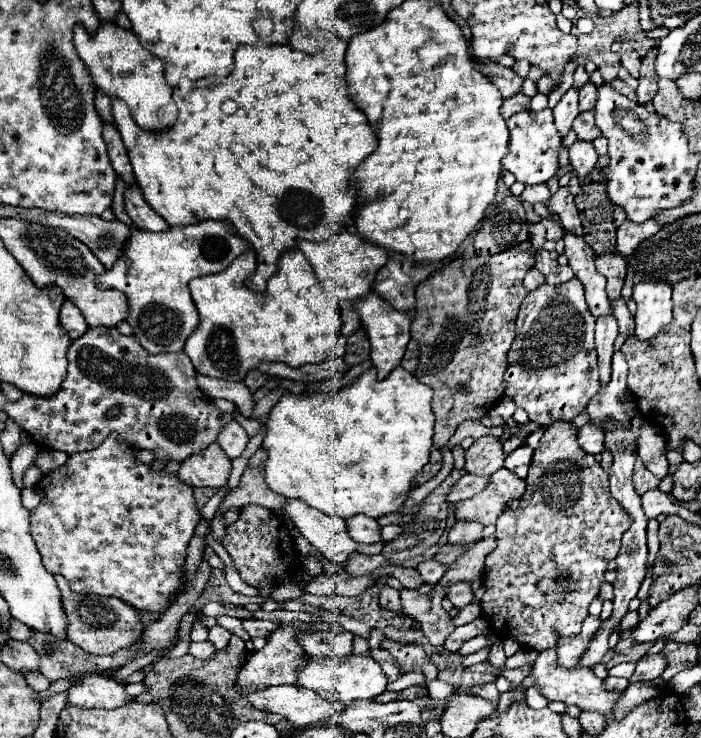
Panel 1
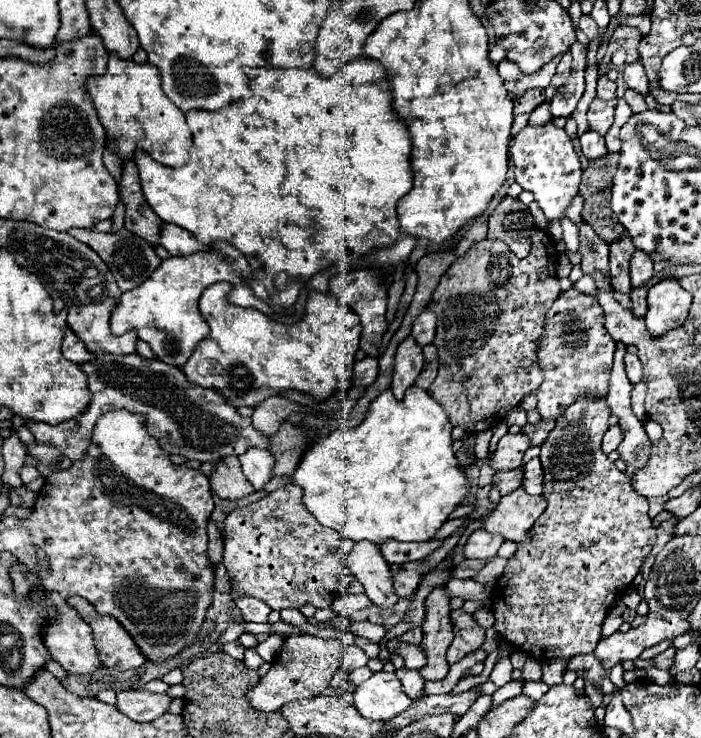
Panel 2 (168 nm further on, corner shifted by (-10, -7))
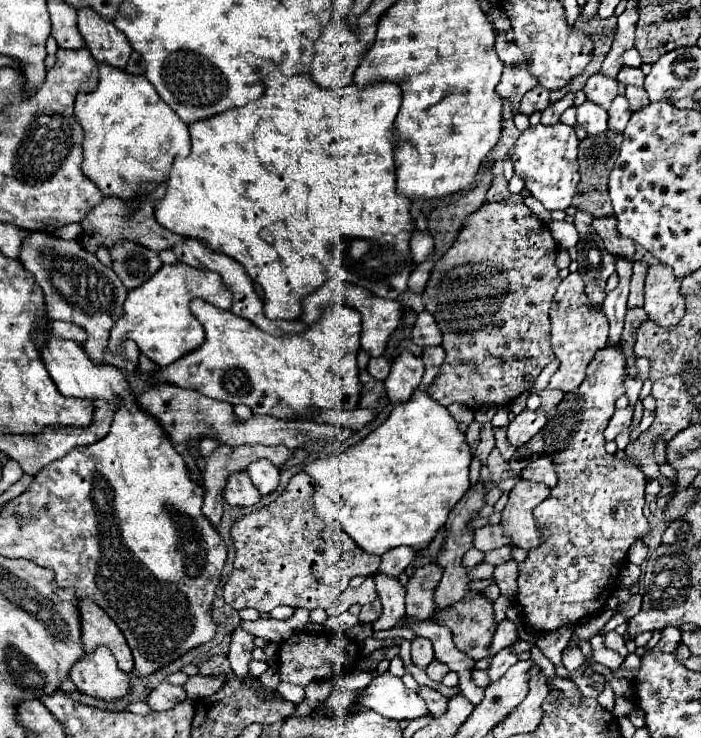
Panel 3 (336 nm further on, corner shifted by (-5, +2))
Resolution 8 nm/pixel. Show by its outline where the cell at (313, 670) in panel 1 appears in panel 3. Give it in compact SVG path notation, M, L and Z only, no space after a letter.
M390 672L376 674L366 688L358 694L358 704L392 720L412 720L426 716L426 702L402 684L402 680Z

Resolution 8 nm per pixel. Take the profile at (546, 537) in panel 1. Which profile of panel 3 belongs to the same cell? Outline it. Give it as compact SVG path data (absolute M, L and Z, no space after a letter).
M606 346L604 350L600 350L596 354L596 358L590 362L588 370L586 370L586 378L582 380L582 384L578 386L578 390L572 390L564 396L564 400L556 406L556 410L550 414L544 430L542 430L542 440L544 440L544 454L554 462L554 468L556 468L556 474L558 474L558 486L554 486L548 494L548 498L544 502L540 502L536 508L534 508L534 518L540 526L540 532L544 534L542 536L542 542L540 546L528 550L528 558L524 562L518 564L518 596L516 596L516 606L520 608L522 612L522 620L526 626L530 626L536 634L546 634L546 632L554 632L566 624L580 624L582 620L586 620L588 616L592 618L596 612L604 610L606 606L606 600L616 592L618 588L618 576L626 564L626 554L628 554L628 548L636 542L636 540L642 540L648 532L650 532L650 524L646 520L646 516L642 514L642 508L644 508L644 486L646 486L646 478L640 470L636 470L634 466L628 466L624 460L618 460L614 454L608 454L604 450L604 428L608 424L608 420L612 418L614 414L614 402L624 394L624 376L626 376L626 360L624 360L624 354L612 346Z

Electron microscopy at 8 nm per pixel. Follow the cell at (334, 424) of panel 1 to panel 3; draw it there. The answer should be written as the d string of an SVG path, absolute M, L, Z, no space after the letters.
M414 390L408 402L396 404L386 420L358 444L344 452L316 458L304 464L302 470L318 482L318 490L314 490L314 514L328 526L340 524L364 552L382 556L394 546L422 550L430 544L436 530L444 526L452 506L470 488L470 460L472 454L456 420L424 390Z

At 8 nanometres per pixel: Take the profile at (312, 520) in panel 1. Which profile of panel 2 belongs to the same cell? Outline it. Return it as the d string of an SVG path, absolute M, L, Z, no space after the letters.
M355 543L351 555L347 557L347 565L363 583L373 605L389 609L399 601L399 595L393 589L393 573L379 547L373 543Z

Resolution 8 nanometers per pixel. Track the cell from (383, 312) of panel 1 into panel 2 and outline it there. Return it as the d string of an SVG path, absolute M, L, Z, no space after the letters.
M407 337L395 355L395 371L393 371L393 383L391 391L395 399L403 399L405 391L415 385L419 373L423 369L423 353L421 347L415 343L413 337Z

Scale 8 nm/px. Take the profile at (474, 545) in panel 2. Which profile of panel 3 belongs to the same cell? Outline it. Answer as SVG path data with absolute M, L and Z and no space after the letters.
M482 526L482 528L474 530L474 548L482 550L482 552L488 552L488 550L494 550L500 546L508 546L508 544L512 544L512 542L508 536L502 534L500 526Z

